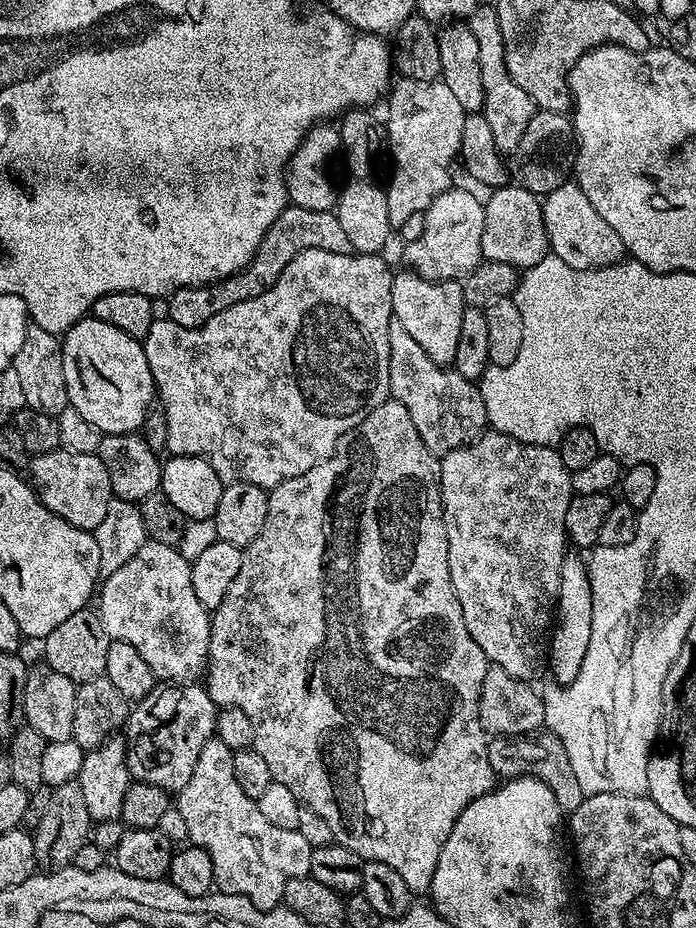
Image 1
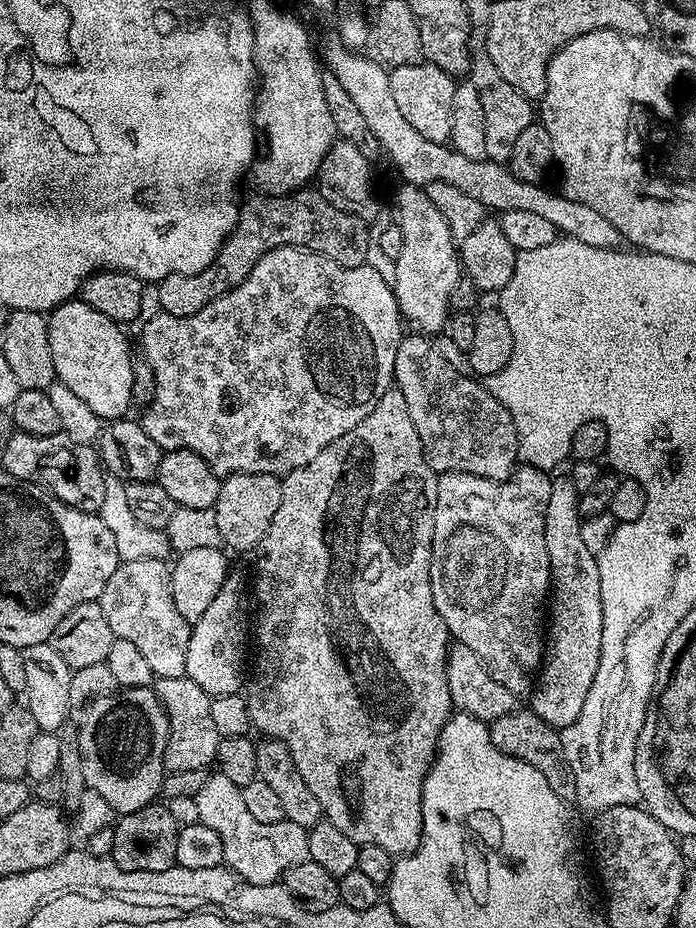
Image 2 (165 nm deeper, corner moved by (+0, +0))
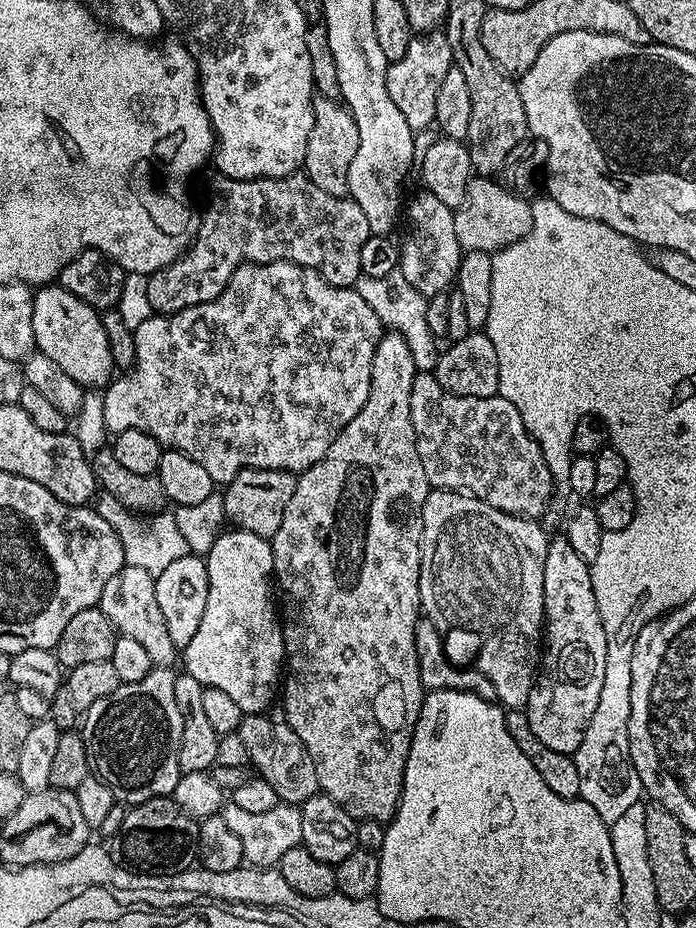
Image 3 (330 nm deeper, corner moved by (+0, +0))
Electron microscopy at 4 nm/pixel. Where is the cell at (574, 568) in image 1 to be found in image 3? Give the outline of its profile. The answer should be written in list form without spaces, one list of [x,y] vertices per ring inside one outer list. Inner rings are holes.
[[[556,534],[548,541],[546,550],[546,570],[542,570],[542,590],[544,591],[543,635],[546,643],[542,648],[542,663],[538,668],[536,682],[528,699],[528,721],[539,740],[550,750],[574,754],[582,746],[586,726],[594,718],[594,706],[602,694],[602,678],[606,675],[606,630],[598,614],[598,604],[594,598],[594,582],[589,561],[574,551],[574,546],[563,534]]]

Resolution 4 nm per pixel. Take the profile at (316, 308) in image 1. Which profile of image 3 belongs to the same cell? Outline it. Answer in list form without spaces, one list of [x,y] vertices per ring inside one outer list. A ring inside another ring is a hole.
[[[275,260],[269,264],[241,263],[232,272],[230,282],[222,290],[222,294],[218,294],[218,298],[174,312],[171,316],[154,314],[146,318],[142,326],[134,329],[135,366],[117,375],[102,392],[106,426],[112,434],[131,428],[146,430],[146,434],[158,438],[165,449],[190,454],[194,462],[200,463],[209,472],[212,483],[216,486],[227,486],[243,468],[282,470],[293,474],[305,472],[310,466],[314,466],[314,462],[324,457],[334,438],[338,438],[340,431],[355,418],[358,410],[366,406],[370,394],[370,366],[374,366],[374,350],[385,331],[378,314],[356,292],[355,287],[334,286],[326,282],[326,278],[322,278],[322,274],[315,268],[291,264],[285,260]]]

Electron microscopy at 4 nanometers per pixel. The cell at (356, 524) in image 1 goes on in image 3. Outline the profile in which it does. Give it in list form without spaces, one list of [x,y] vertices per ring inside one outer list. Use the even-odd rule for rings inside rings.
[[[385,331],[374,350],[374,366],[370,366],[370,394],[366,406],[334,438],[330,450],[314,466],[296,476],[296,489],[290,497],[290,506],[282,514],[282,526],[278,534],[270,537],[272,546],[272,570],[274,584],[278,589],[278,600],[282,605],[282,627],[284,630],[284,658],[286,671],[282,676],[282,700],[284,696],[283,719],[302,738],[302,746],[318,770],[320,792],[334,798],[356,821],[378,820],[387,822],[396,812],[402,794],[402,778],[406,770],[406,758],[410,754],[410,742],[418,714],[424,705],[426,690],[418,674],[418,650],[414,646],[416,623],[422,618],[420,607],[420,539],[424,523],[422,510],[430,485],[426,470],[422,470],[422,461],[416,449],[416,431],[410,422],[410,390],[418,369],[414,357],[406,344],[406,338],[394,331]]]

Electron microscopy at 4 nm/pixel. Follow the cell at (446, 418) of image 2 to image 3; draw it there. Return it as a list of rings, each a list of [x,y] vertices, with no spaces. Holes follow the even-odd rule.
[[[417,371],[410,390],[410,422],[416,431],[416,449],[426,470],[429,485],[436,490],[463,490],[486,498],[490,506],[511,516],[540,518],[544,507],[552,500],[553,465],[542,454],[540,441],[526,430],[525,413],[519,412],[517,402],[506,402],[499,394],[490,398],[455,396],[436,381],[431,371]]]

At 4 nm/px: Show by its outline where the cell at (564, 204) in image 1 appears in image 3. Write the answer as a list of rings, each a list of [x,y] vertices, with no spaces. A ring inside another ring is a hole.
[[[471,177],[464,200],[454,214],[455,237],[463,251],[494,254],[514,241],[520,241],[533,226],[531,203],[525,197],[518,197],[504,189],[504,185],[493,177]]]

